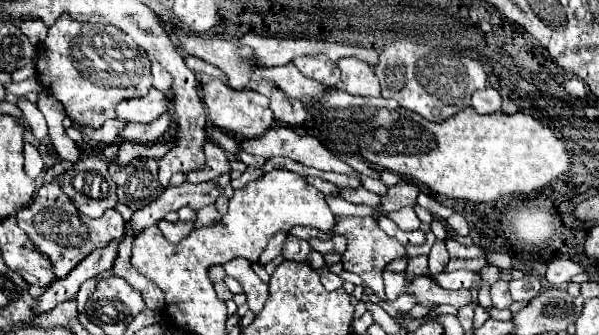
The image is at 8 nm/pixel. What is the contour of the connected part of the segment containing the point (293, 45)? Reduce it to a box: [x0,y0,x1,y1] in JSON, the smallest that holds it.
[239,35,379,67]

